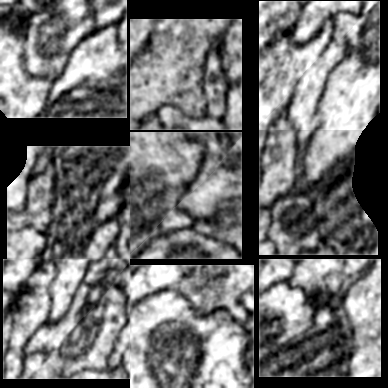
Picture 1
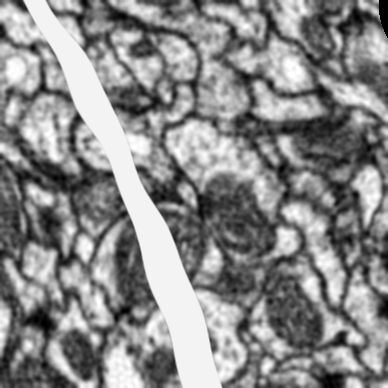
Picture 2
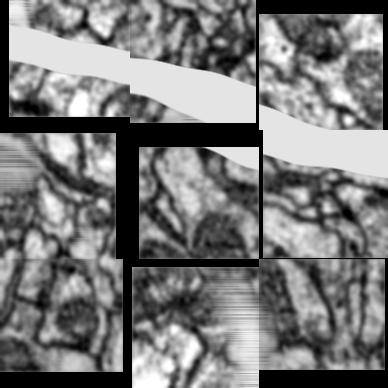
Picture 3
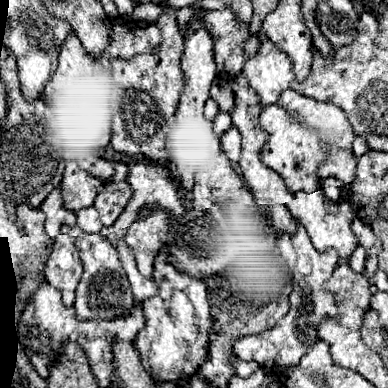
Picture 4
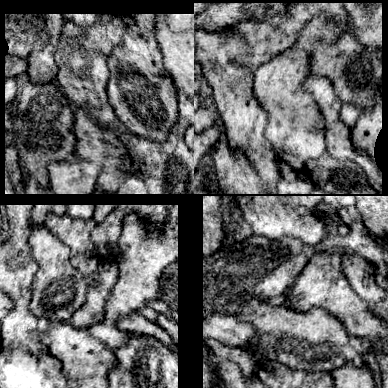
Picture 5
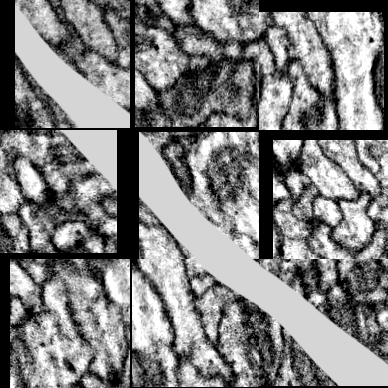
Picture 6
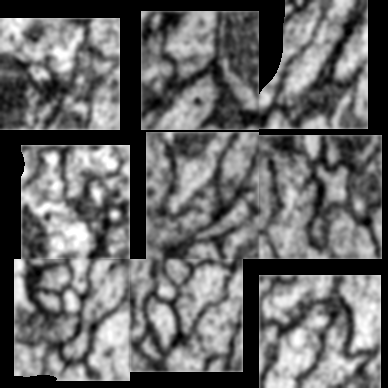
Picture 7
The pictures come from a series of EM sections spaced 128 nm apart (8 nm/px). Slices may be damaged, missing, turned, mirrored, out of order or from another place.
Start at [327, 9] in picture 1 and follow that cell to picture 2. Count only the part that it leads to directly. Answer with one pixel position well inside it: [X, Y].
[20, 26]

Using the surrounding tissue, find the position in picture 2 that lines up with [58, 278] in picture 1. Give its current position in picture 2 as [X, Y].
[348, 296]

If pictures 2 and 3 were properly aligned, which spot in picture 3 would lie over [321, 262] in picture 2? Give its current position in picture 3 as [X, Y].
[309, 265]

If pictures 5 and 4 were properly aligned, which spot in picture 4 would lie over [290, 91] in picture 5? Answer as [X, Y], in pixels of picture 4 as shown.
[310, 116]

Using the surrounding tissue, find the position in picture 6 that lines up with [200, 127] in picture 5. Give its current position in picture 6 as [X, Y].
[187, 277]

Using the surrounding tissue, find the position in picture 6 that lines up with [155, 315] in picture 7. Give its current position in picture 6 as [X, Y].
[280, 165]

